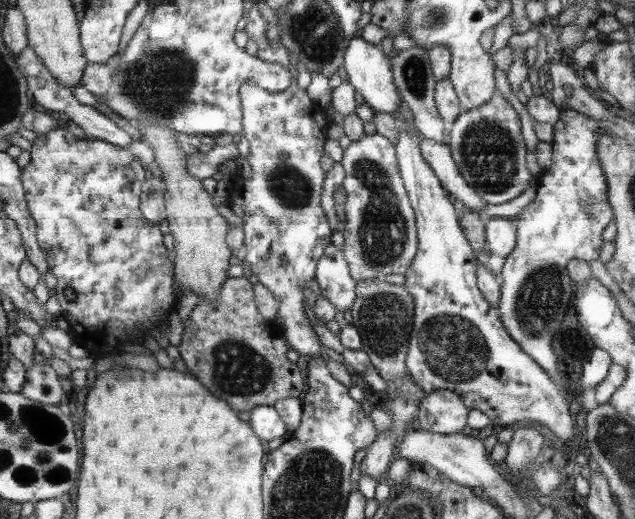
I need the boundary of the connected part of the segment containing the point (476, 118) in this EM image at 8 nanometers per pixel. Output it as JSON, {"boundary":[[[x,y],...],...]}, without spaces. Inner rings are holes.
{"boundary":[[[497,89],[492,99],[480,108],[463,111],[449,131],[452,158],[459,172],[487,205],[499,205],[525,191],[531,173],[525,165],[525,139],[521,135],[520,116]]]}

